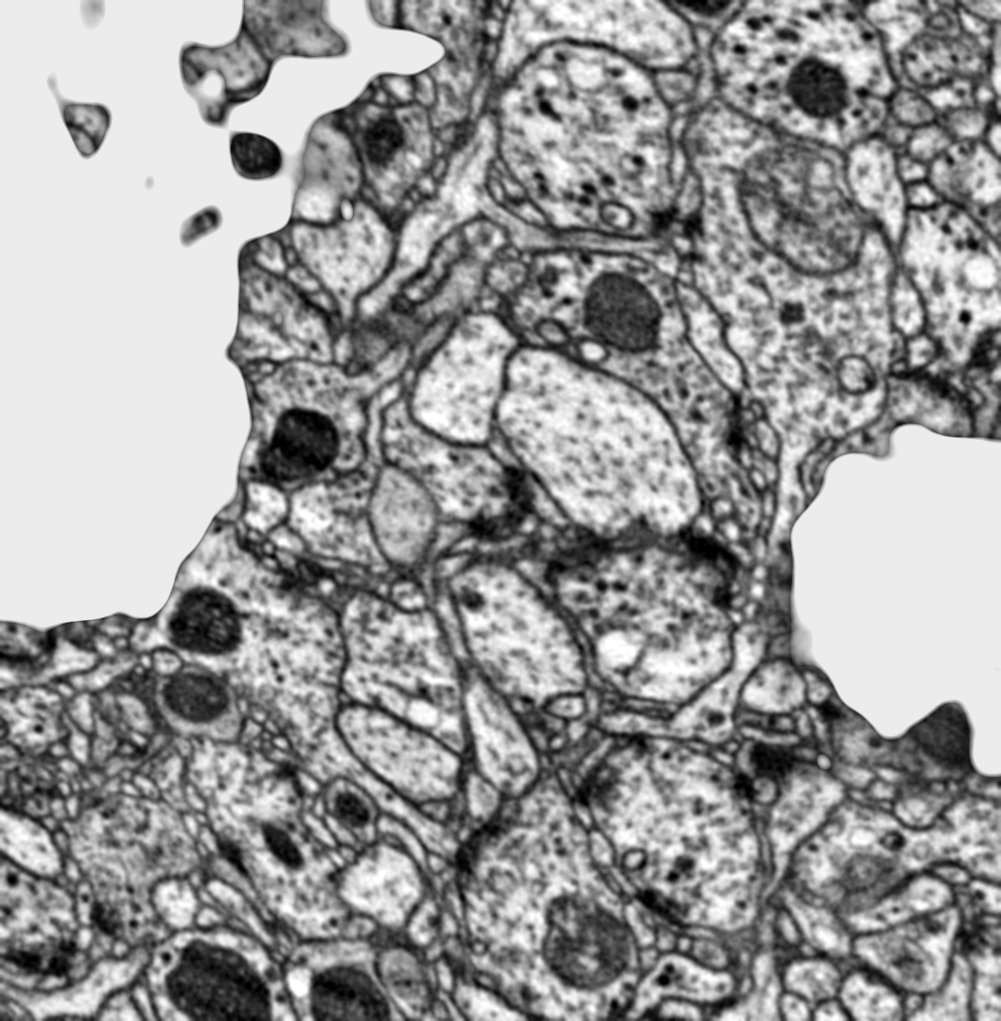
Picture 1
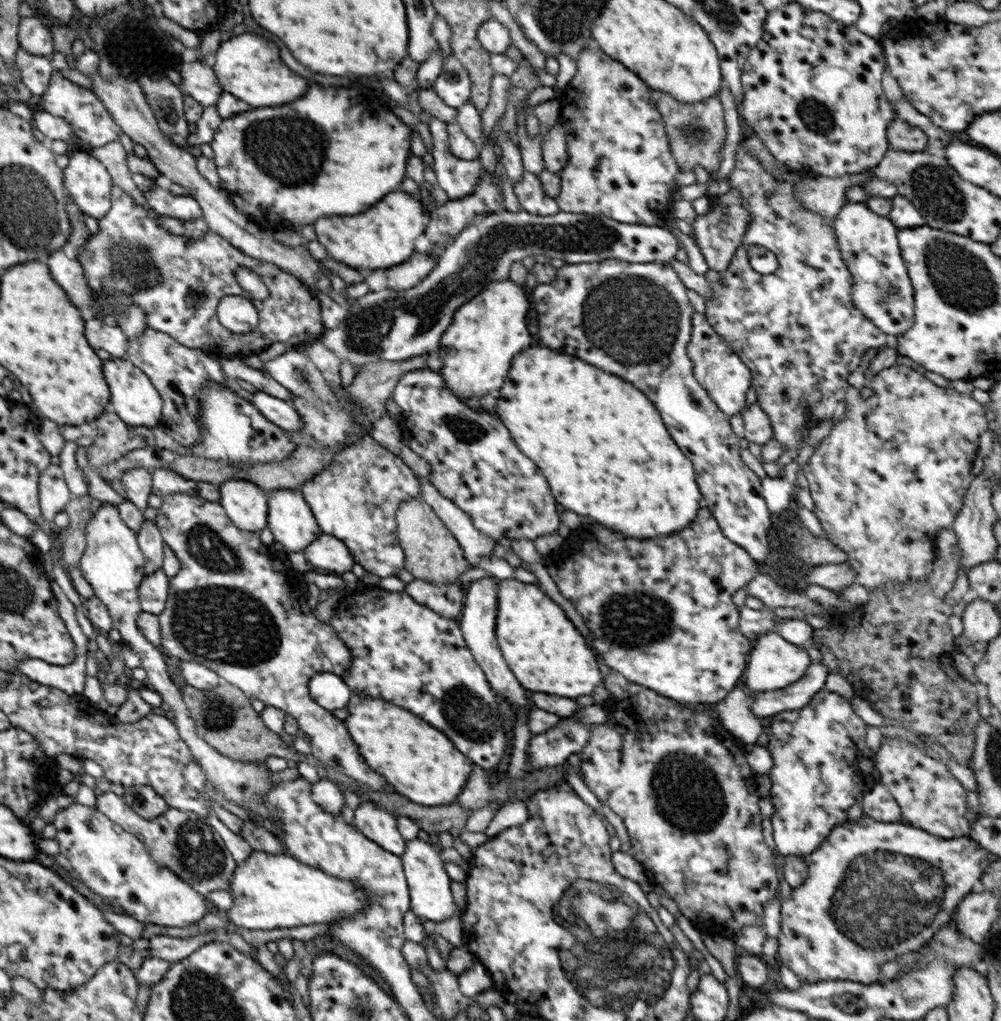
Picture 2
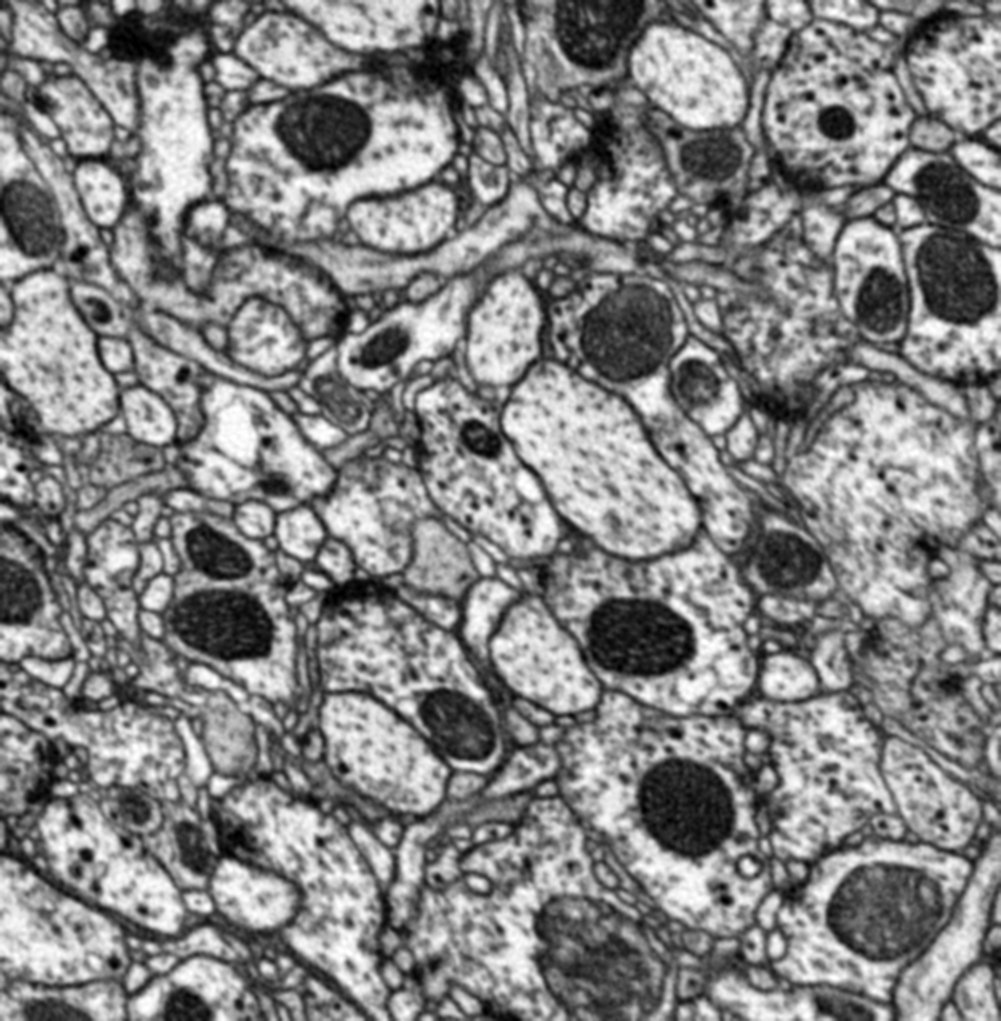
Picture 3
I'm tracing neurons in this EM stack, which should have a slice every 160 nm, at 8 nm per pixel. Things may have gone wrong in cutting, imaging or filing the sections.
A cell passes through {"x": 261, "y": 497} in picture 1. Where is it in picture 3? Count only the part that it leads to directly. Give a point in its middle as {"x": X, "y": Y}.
{"x": 297, "y": 529}

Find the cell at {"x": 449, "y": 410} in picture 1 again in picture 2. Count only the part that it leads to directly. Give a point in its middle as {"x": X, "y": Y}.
{"x": 486, "y": 334}

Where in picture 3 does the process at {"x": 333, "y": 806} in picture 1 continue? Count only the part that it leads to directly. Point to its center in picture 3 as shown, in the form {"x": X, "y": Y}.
{"x": 382, "y": 860}

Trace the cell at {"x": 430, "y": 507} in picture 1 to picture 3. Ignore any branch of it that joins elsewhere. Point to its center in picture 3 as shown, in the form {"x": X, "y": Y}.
{"x": 441, "y": 564}

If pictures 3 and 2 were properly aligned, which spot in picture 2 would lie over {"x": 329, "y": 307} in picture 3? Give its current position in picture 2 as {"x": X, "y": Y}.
{"x": 304, "y": 305}

